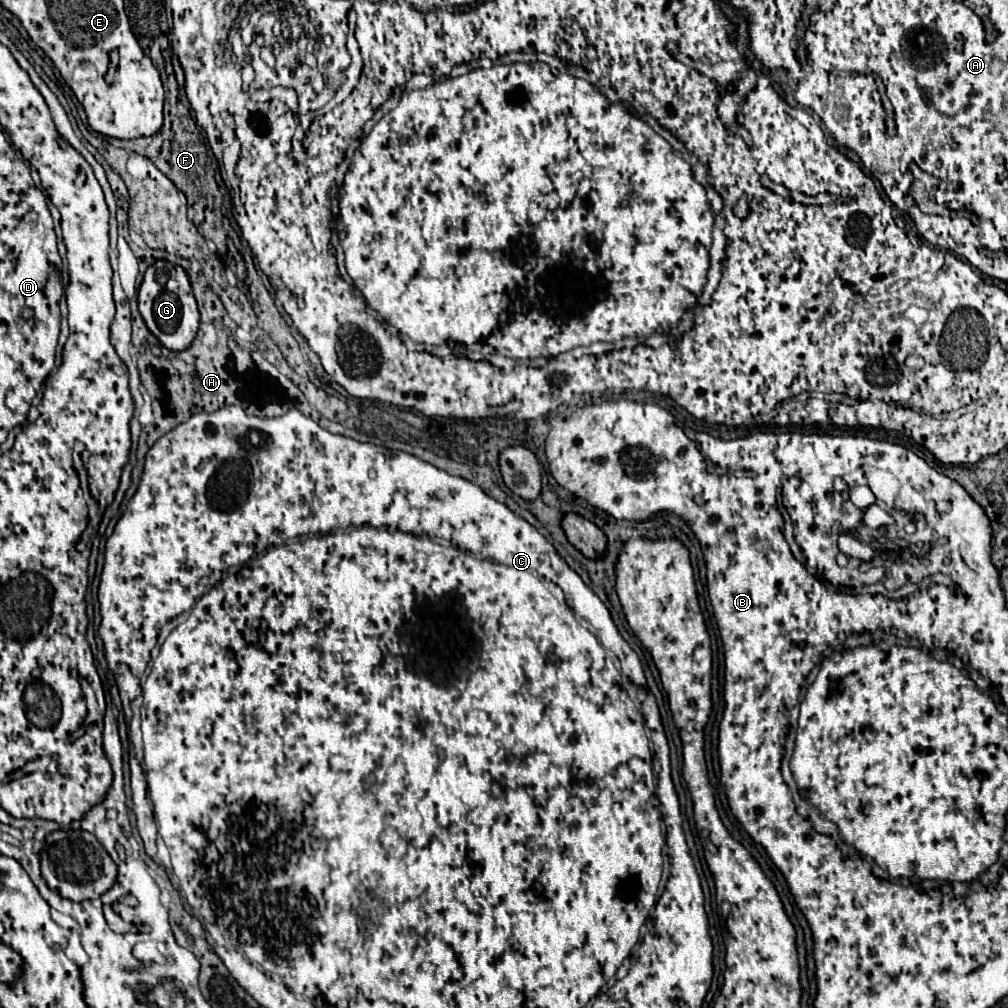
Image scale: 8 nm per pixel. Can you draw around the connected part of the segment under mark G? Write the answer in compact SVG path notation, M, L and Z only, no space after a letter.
M159 260L155 266L147 268L143 284L139 288L139 312L151 334L157 336L159 342L173 352L187 350L199 330L199 310L189 278L181 266L165 260Z

